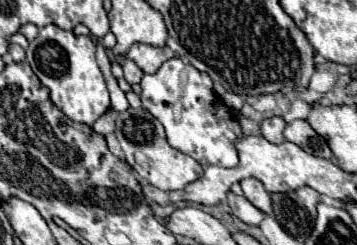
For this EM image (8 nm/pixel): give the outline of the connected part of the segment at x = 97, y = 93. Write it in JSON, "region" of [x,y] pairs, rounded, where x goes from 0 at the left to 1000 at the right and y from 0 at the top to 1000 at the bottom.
{"region":[[[151,98],[112,114],[106,155],[90,163],[73,204],[73,245],[112,335],[140,367],[146,416],[207,498],[263,506],[308,441],[303,359],[263,212],[269,180],[252,147],[202,147],[202,131],[179,131]]]}

